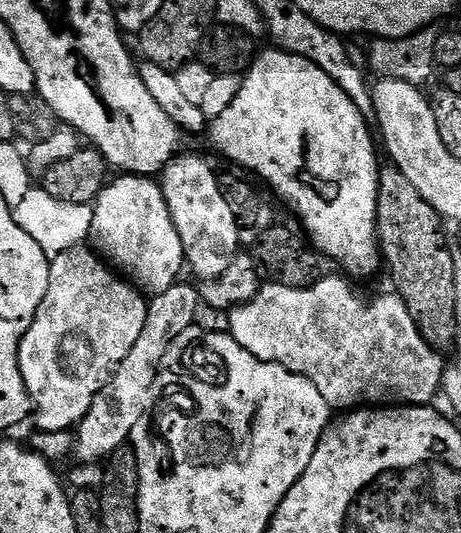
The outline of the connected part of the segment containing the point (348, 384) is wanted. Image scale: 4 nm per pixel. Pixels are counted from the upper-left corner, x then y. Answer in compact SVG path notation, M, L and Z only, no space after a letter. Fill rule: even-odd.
M323 277L320 278L318 283L314 283L312 287L286 287L280 283L268 282L266 285L260 286L259 292L253 297L253 301L249 301L240 307L234 307L229 312L229 319L231 319L229 333L237 341L237 345L241 345L241 349L253 353L253 357L257 357L266 363L276 363L293 373L297 373L301 377L305 377L309 381L313 381L313 385L317 385L317 393L321 397L325 397L325 401L332 409L339 410L340 407L340 412L347 413L352 409L363 409L368 405L398 409L404 405L430 404L432 402L431 398L435 394L437 396L440 394L443 385L443 372L445 370L445 362L443 363L444 356L436 351L434 347L430 347L421 337L421 333L417 329L417 325L405 305L405 301L400 299L398 294L379 295L376 299L371 300L362 299L350 287L352 284L346 278L343 279L327 279L327 277Z

